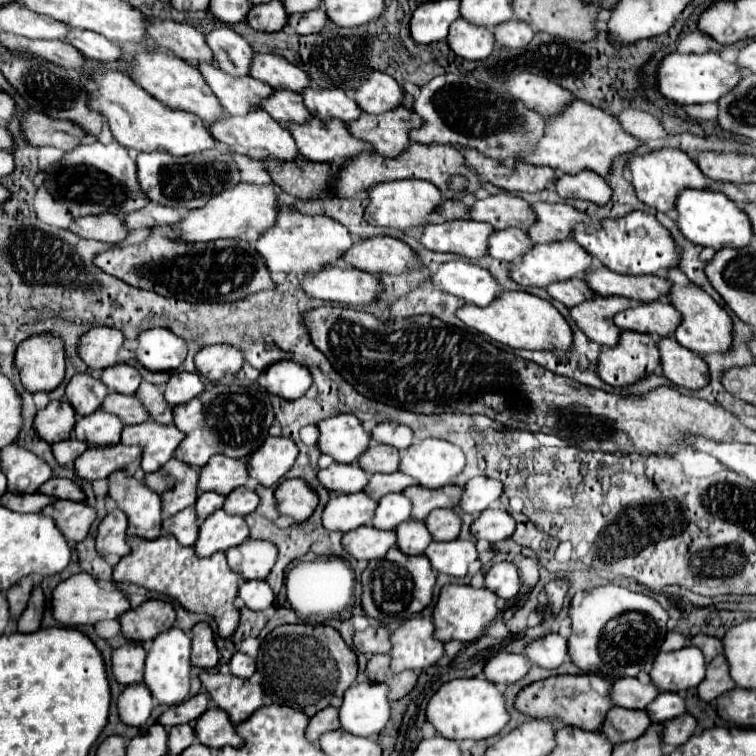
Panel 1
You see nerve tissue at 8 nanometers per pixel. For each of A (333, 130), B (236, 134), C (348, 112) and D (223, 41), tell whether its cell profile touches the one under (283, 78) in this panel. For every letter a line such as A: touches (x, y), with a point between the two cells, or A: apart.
A: apart
B: apart
C: touches (305, 89)
D: touches (251, 63)

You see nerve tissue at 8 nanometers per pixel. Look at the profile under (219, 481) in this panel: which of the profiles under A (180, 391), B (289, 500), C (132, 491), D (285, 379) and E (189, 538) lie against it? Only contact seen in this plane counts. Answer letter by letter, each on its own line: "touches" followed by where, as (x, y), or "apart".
A: apart
B: apart
C: apart
D: apart
E: apart

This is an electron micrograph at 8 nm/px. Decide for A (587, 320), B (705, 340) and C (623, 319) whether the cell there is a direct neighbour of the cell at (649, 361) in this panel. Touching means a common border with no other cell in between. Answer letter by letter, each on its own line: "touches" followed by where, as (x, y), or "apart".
A: touches (615, 344)
B: apart
C: touches (641, 333)

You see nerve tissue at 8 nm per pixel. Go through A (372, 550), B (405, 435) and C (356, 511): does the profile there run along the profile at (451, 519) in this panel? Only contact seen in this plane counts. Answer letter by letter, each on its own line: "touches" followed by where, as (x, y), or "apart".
A: apart
B: apart
C: apart

